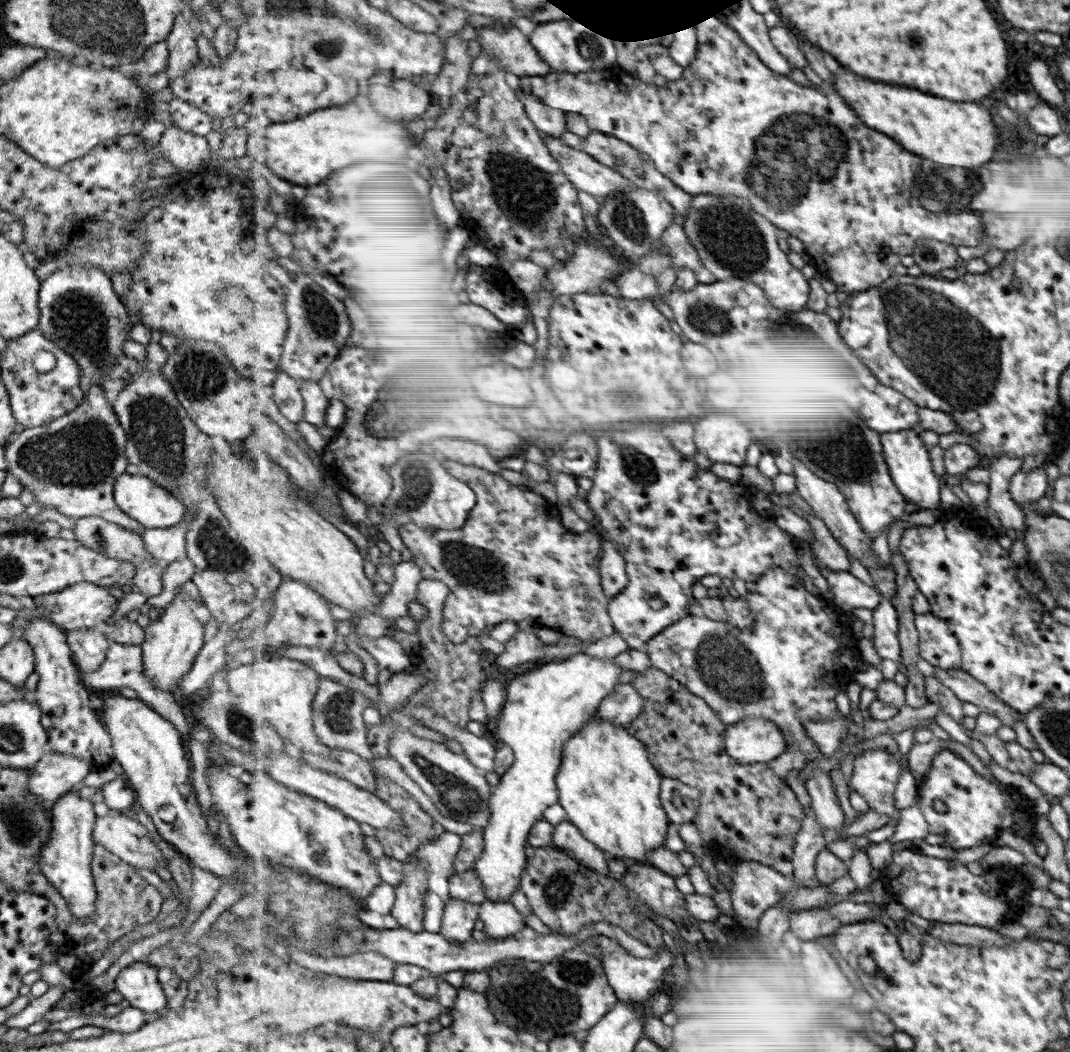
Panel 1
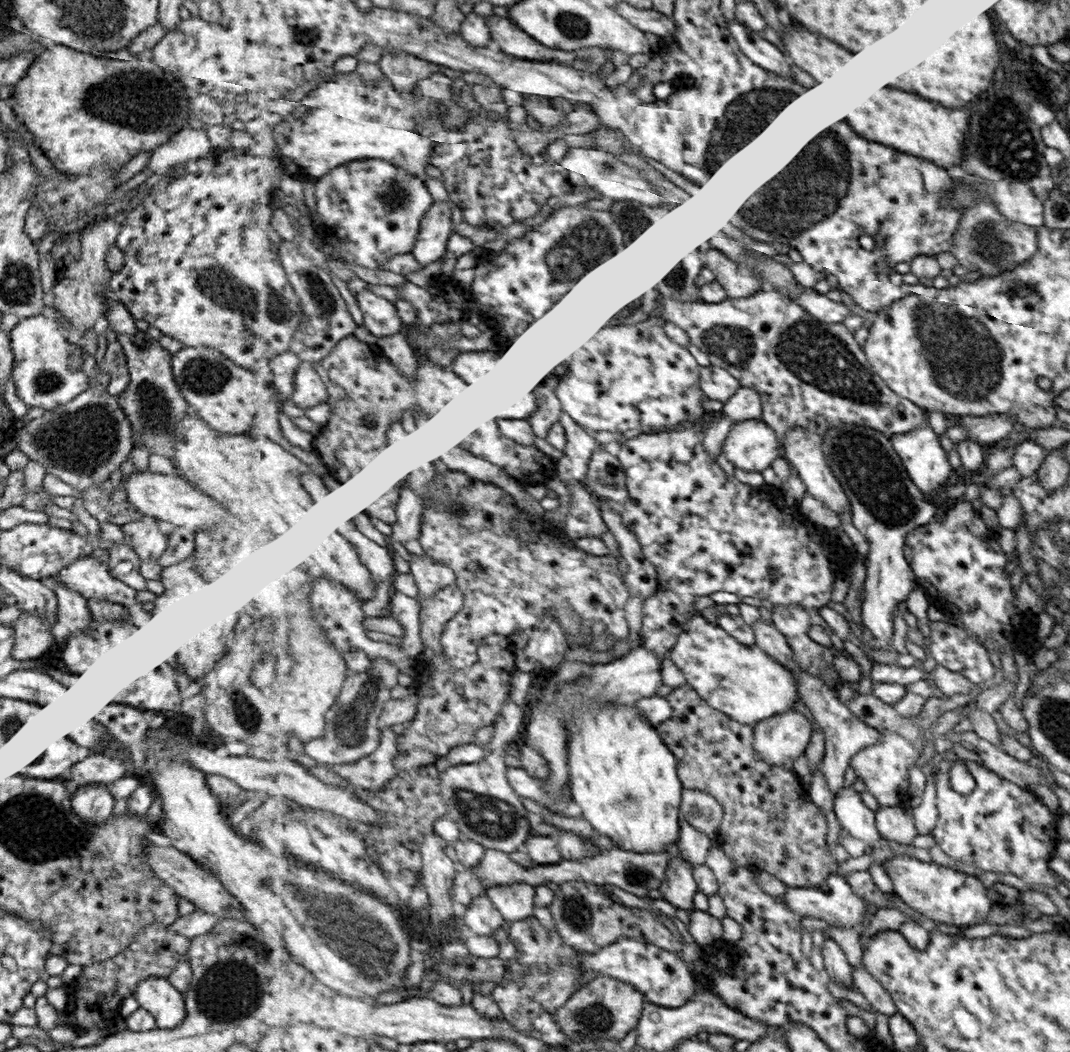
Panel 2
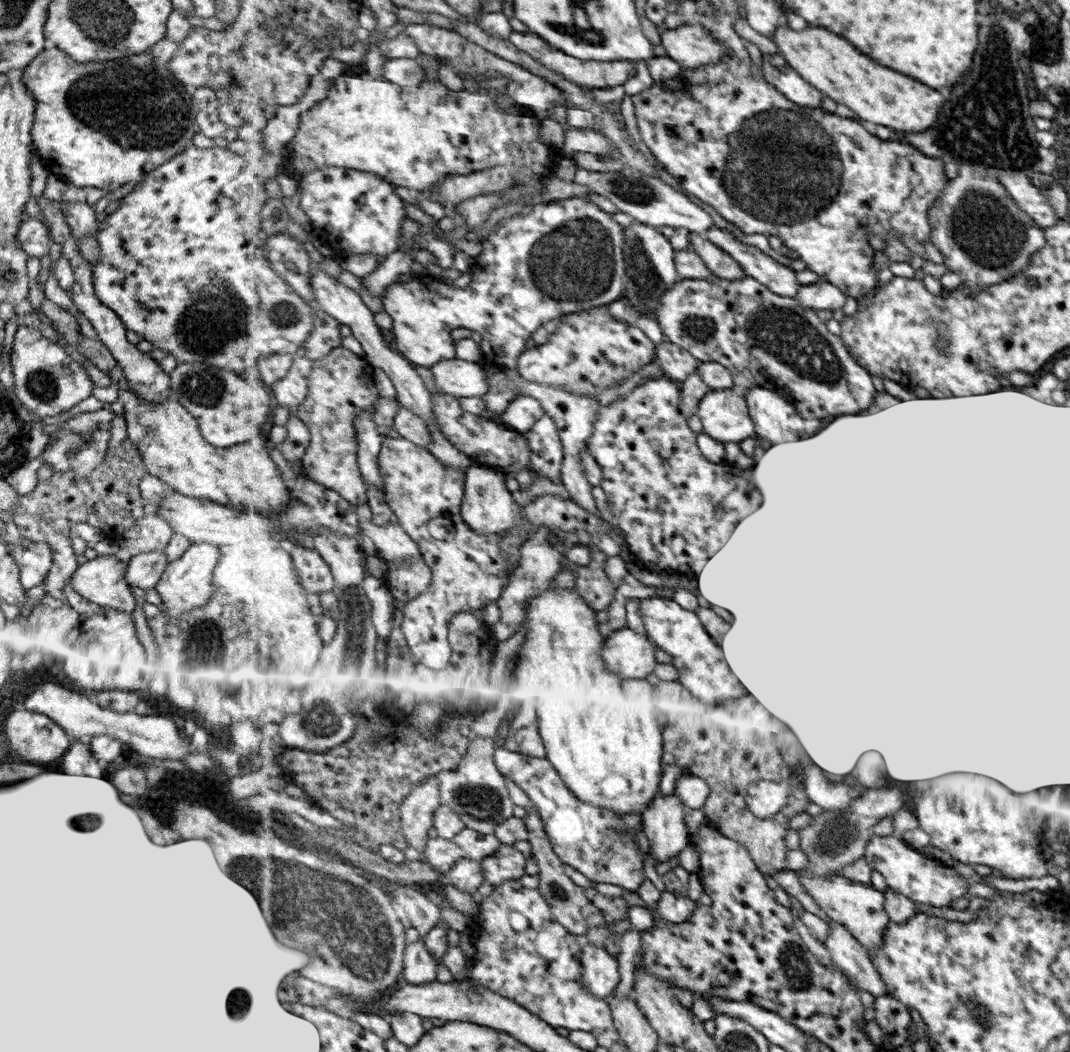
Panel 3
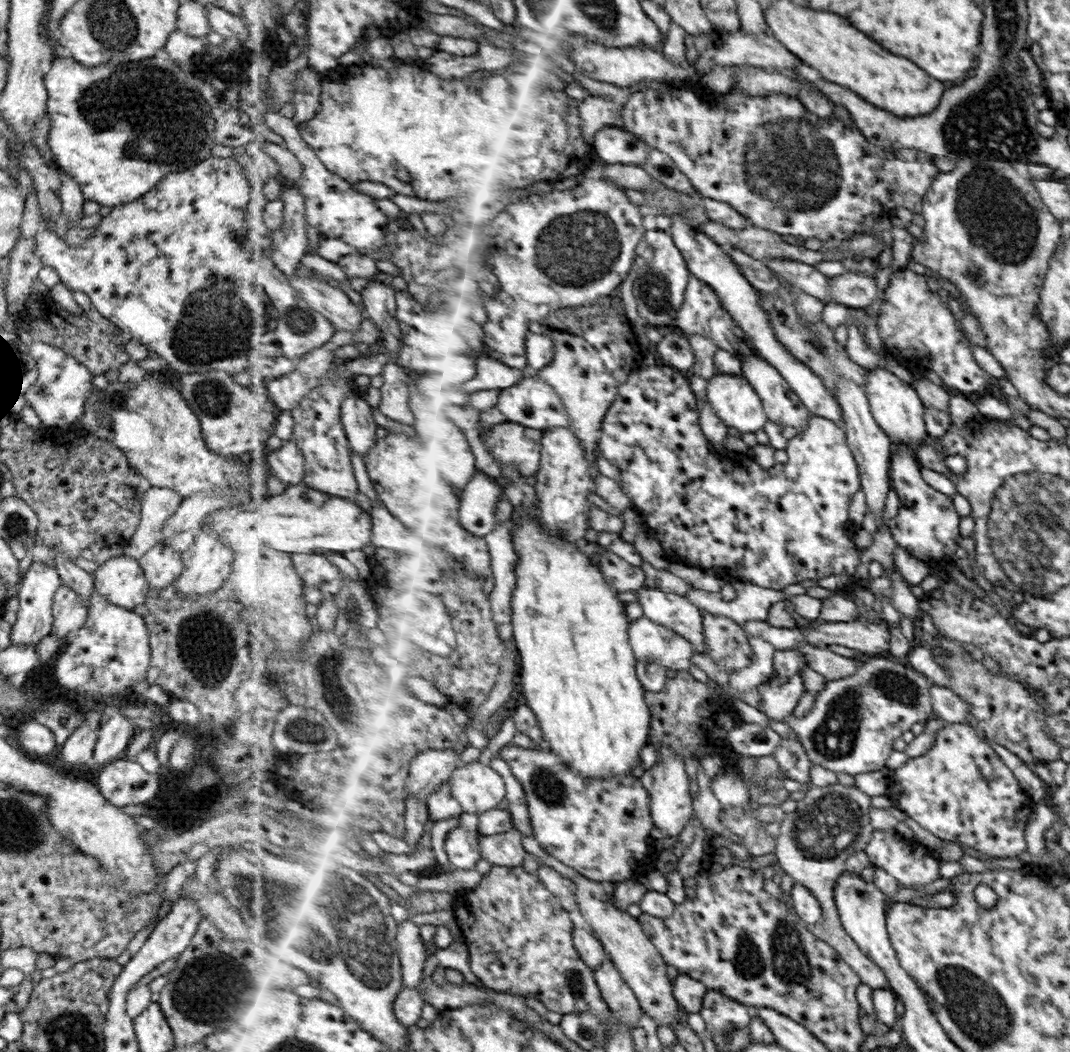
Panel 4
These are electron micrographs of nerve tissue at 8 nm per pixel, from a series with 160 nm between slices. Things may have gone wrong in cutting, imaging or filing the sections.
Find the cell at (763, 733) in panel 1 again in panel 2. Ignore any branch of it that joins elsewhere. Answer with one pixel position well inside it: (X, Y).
(781, 741)

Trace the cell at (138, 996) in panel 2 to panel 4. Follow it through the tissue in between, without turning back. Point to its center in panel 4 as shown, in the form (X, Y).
(154, 1036)

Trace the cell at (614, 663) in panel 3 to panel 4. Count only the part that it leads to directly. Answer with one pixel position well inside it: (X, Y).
(652, 642)

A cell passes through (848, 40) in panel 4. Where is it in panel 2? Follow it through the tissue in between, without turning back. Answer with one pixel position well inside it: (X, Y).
(894, 117)

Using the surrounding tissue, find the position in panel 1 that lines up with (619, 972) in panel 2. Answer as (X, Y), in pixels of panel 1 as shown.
(592, 949)

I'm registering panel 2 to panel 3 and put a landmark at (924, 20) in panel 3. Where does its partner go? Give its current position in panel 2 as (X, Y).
(908, 3)

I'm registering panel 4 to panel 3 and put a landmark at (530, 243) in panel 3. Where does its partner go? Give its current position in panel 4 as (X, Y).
(539, 237)

